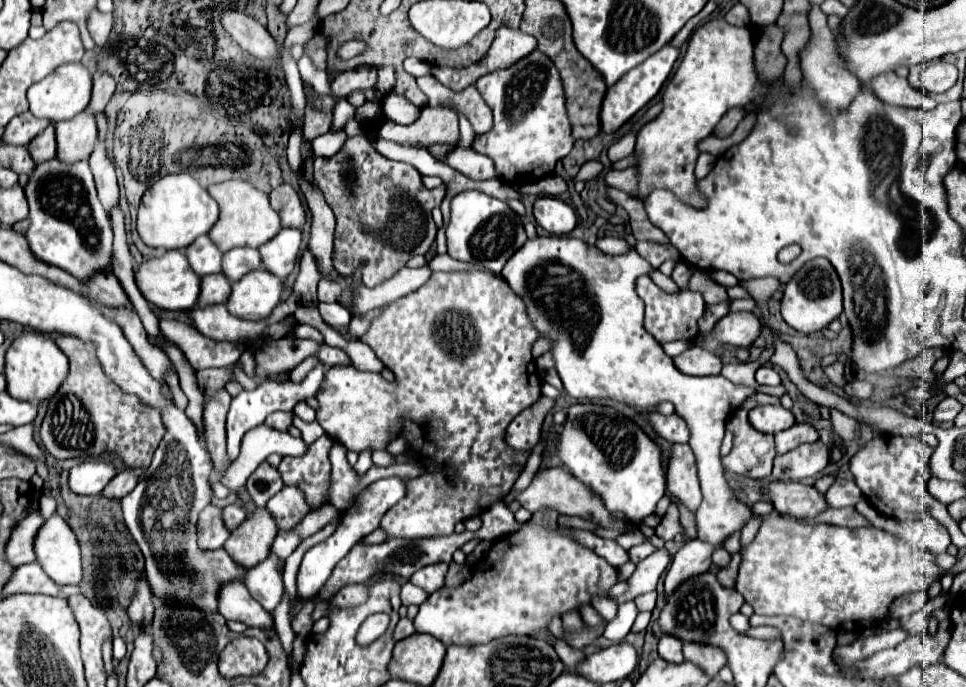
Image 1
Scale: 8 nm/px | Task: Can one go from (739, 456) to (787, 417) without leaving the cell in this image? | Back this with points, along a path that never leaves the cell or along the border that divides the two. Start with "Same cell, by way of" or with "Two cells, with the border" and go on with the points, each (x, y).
Two cells, with the border (749, 412), (749, 422), (751, 423), (751, 426), (755, 428), (755, 430), (758, 430), (763, 434), (774, 435)

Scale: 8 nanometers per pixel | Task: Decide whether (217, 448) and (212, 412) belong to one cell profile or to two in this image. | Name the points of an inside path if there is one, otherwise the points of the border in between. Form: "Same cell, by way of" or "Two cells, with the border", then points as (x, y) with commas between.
Same cell, by way of (217, 430)

